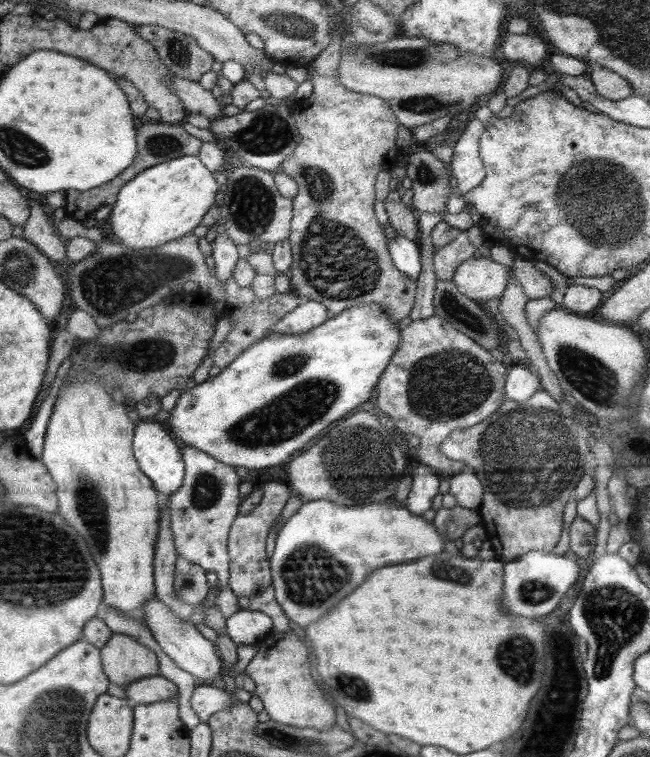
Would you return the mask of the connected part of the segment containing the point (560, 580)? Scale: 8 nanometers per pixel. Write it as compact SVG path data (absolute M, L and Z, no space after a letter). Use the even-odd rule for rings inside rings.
M532 550L504 563L504 606L512 610L512 614L522 618L536 618L550 614L564 594L579 576L580 568L577 560L570 555L558 556L542 550Z

